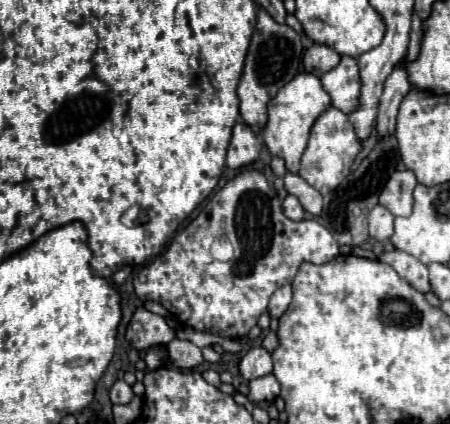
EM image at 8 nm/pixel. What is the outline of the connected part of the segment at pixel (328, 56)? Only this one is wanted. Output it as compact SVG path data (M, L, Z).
M314 44L304 54L306 72L324 74L324 72L330 72L332 68L336 68L338 62L340 62L340 54L334 48L324 46L324 44Z

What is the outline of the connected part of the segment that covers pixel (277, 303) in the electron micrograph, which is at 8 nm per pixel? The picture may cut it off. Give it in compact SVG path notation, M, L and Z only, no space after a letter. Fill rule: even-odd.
M282 286L282 288L278 288L278 290L272 294L270 304L268 304L270 316L272 316L272 318L280 318L280 316L286 312L286 308L290 306L290 302L292 302L292 286Z

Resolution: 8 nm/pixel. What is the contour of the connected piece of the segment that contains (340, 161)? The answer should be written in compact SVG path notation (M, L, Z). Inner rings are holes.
M330 106L312 126L312 134L308 140L308 148L302 154L302 166L300 166L300 176L314 186L320 194L328 194L332 190L336 190L336 186L346 180L350 166L354 162L354 158L360 152L360 140L354 132L354 126L348 118L348 114L336 110L334 106Z

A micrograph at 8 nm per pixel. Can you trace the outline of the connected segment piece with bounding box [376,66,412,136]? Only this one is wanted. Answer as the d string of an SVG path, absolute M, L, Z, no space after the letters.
M396 66L392 74L384 82L384 92L380 96L380 106L378 106L378 136L392 134L396 126L396 114L402 98L410 92L412 84L408 80L408 72L404 66Z

